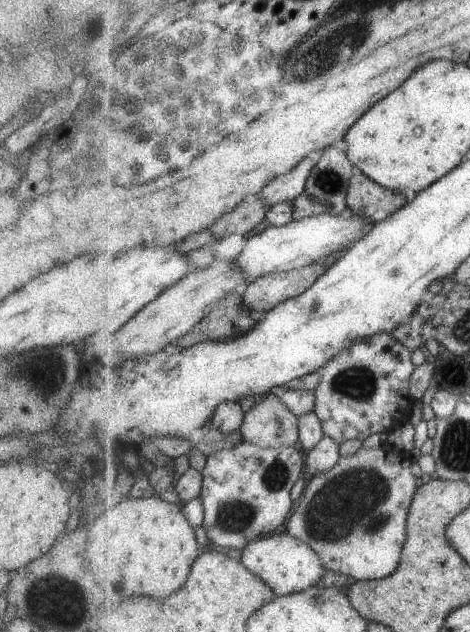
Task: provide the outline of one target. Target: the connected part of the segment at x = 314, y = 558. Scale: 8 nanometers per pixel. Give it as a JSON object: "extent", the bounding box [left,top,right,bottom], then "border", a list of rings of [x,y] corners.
{"extent":[240,530,328,597],"border":[[[287,530],[250,542],[244,548],[240,561],[258,574],[274,590],[277,597],[295,594],[315,586],[328,571],[319,552]]]}

